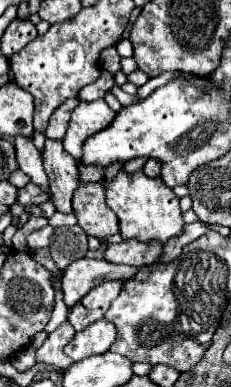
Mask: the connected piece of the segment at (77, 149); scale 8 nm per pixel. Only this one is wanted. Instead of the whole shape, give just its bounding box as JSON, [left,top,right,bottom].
[64,99,116,157]

